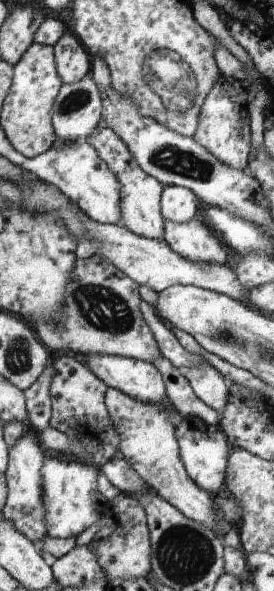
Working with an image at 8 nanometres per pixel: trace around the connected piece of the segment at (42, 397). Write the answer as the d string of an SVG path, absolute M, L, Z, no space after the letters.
M51 366L46 368L38 380L24 391L25 405L29 413L28 425L36 432L41 432L49 426L49 420L53 414L53 395L50 392L53 374Z

